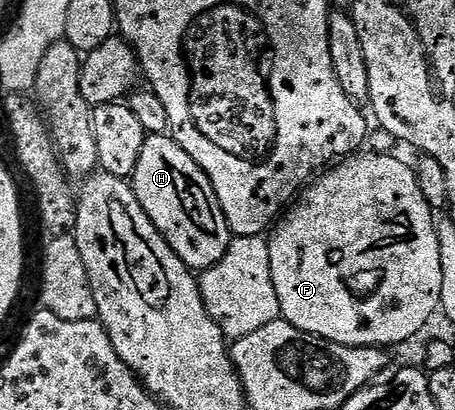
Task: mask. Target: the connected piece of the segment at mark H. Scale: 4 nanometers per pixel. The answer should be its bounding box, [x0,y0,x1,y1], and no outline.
[130,135,233,271]

